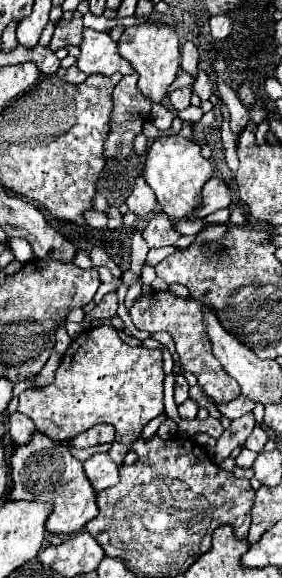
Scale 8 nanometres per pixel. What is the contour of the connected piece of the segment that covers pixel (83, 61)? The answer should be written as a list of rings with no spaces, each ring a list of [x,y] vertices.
[[[84,29],[84,39],[80,43],[80,55],[78,55],[76,65],[86,75],[134,73],[132,65],[118,53],[118,45],[110,39],[110,35],[106,31],[94,31],[94,29]]]

